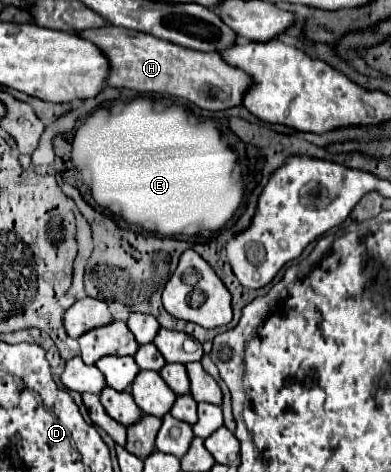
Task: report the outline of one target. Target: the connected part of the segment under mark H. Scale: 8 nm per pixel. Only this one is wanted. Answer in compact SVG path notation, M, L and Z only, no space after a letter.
M105 26L95 30L85 30L79 36L91 40L107 54L111 62L111 76L107 84L115 88L129 88L143 94L147 92L171 94L177 98L185 98L197 104L199 108L219 112L241 106L245 98L245 90L249 90L255 84L249 74L227 64L219 54L197 52L191 48L175 46L173 42L157 40L155 36L145 32Z

